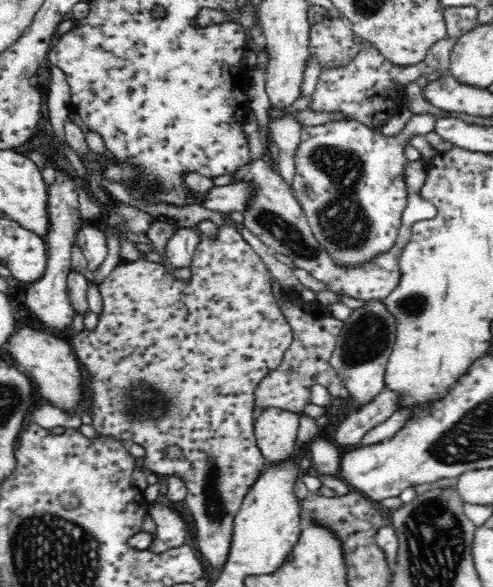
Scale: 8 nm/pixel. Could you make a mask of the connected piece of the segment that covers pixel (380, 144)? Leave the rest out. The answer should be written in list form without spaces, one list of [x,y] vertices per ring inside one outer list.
[[[412,113],[403,130],[392,137],[384,137],[380,130],[350,119],[301,126],[301,143],[294,158],[293,194],[302,206],[312,234],[338,268],[357,268],[395,246],[408,199],[404,182],[405,148],[413,135],[426,135],[434,130],[437,119],[430,113]]]

